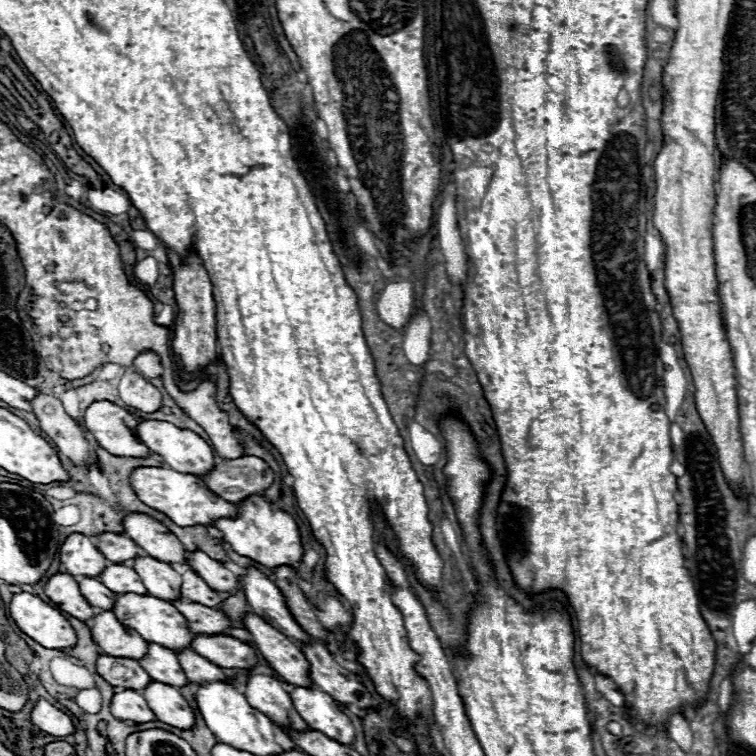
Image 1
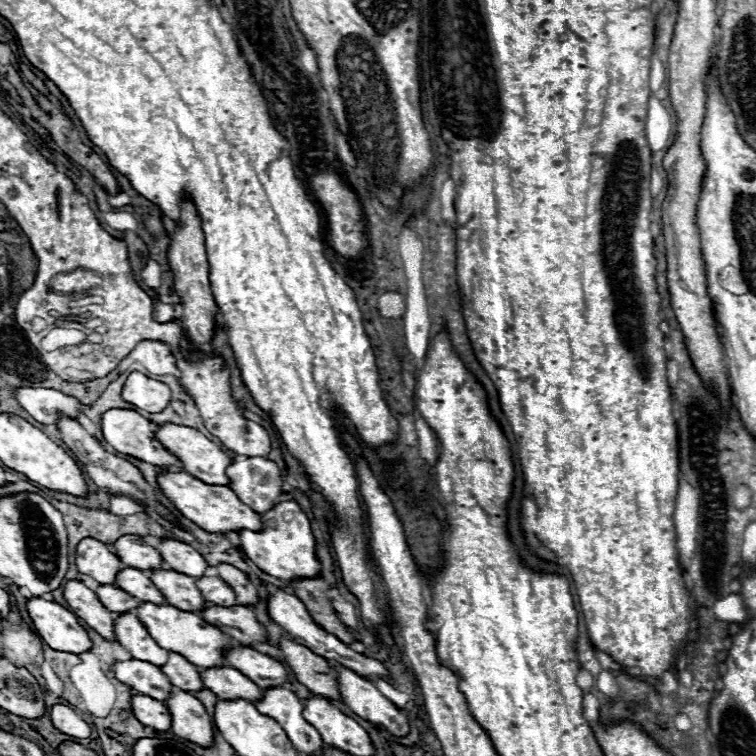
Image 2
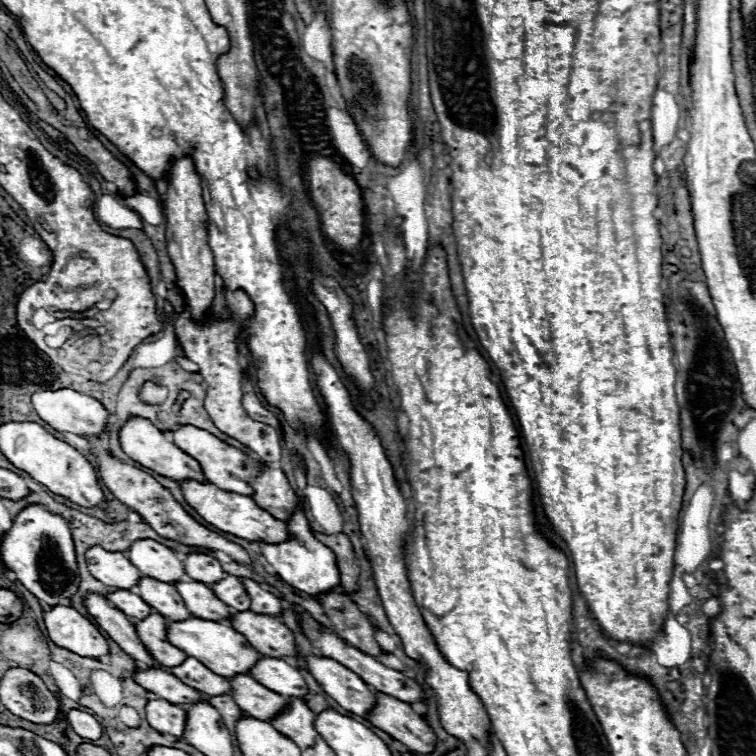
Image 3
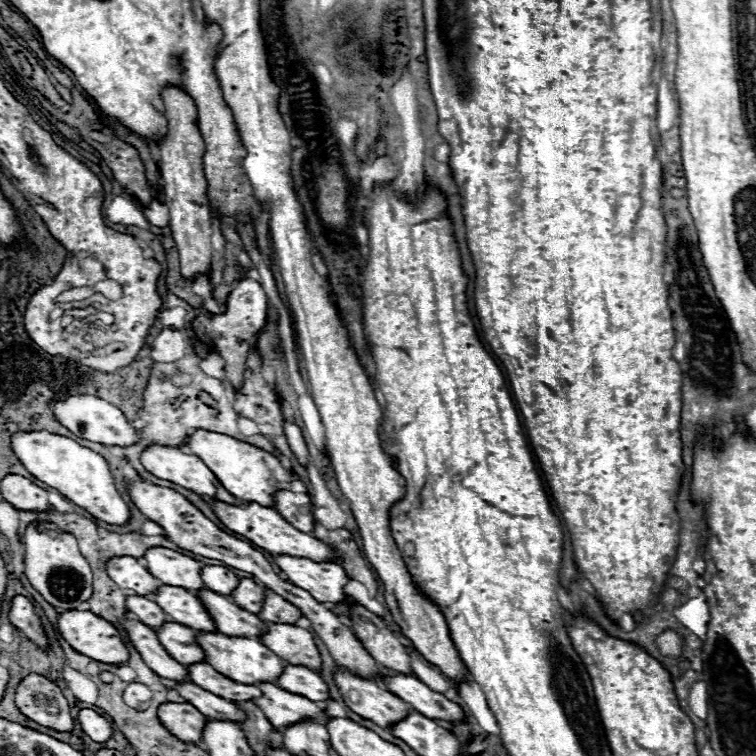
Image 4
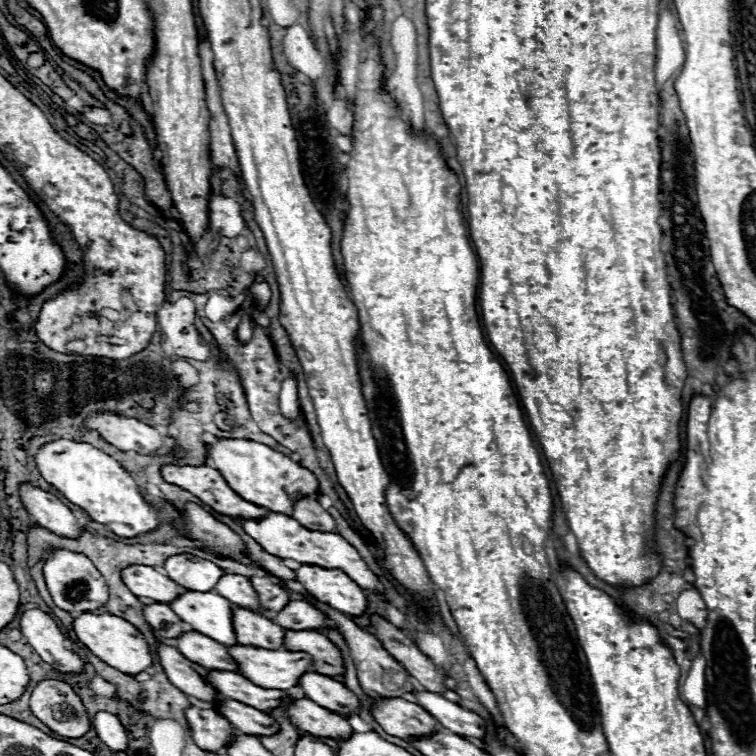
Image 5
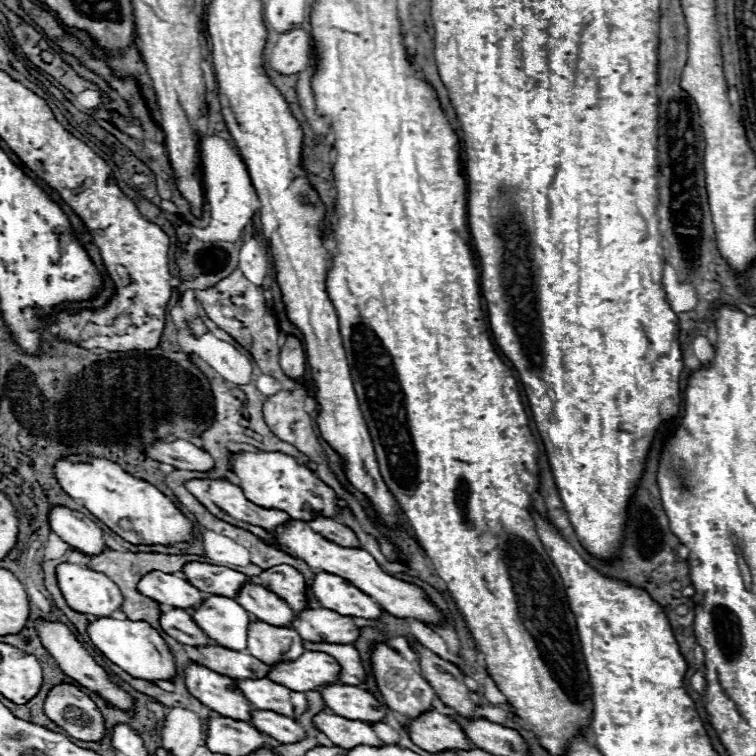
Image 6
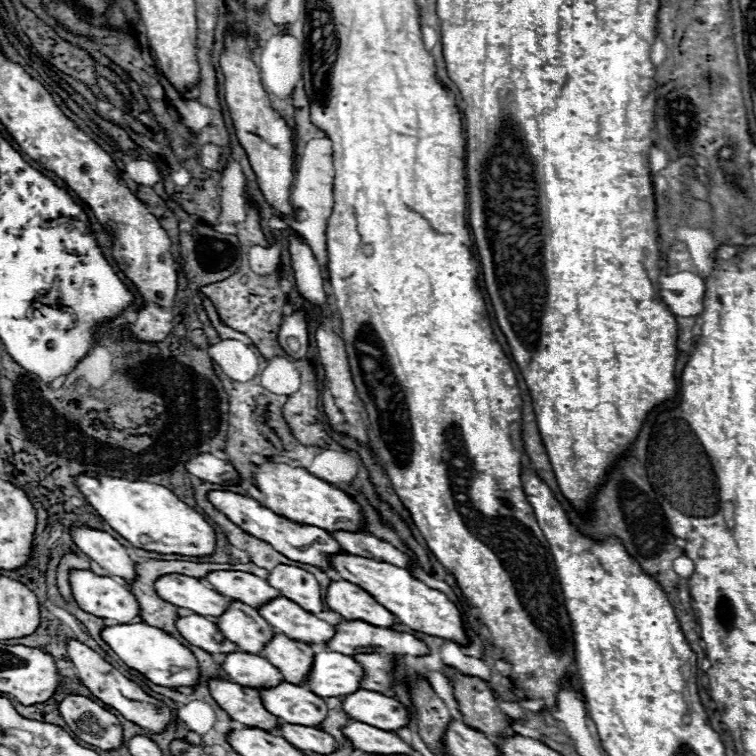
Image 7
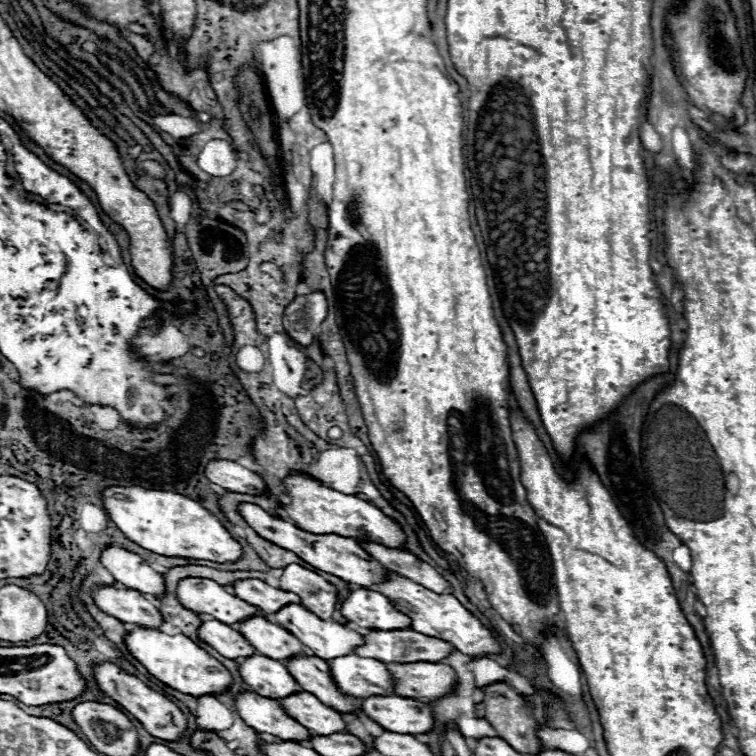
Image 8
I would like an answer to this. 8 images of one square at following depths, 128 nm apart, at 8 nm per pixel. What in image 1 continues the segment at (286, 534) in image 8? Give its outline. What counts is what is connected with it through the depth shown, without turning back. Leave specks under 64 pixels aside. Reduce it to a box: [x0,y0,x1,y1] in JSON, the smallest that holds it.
[84,400,150,458]

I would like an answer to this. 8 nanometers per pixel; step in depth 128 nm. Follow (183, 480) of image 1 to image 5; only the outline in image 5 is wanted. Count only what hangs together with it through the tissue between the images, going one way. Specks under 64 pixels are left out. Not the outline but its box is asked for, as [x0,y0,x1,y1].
[240,512,384,594]

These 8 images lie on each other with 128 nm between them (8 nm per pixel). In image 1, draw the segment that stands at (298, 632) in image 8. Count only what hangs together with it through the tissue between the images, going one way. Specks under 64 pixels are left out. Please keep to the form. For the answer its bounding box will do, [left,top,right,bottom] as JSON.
[124,514,186,564]

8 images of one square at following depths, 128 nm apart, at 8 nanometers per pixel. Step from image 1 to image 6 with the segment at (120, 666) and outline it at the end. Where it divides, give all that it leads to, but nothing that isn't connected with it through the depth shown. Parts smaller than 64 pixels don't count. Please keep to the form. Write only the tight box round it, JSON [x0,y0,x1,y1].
[250,710,306,744]

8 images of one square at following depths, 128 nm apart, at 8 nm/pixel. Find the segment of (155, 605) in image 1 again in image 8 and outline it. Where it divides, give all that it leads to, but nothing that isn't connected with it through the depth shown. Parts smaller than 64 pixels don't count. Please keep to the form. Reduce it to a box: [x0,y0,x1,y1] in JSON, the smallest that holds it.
[330,654,394,698]

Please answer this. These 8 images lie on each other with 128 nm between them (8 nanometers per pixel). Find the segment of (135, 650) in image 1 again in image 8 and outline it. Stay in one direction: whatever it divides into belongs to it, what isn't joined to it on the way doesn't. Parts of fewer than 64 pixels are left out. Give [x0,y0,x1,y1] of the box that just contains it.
[240,654,304,700]

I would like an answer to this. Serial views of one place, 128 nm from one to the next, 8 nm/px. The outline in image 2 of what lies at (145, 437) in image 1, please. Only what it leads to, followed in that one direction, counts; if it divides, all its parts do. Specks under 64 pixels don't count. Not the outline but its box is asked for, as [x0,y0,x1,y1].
[156,424,232,486]

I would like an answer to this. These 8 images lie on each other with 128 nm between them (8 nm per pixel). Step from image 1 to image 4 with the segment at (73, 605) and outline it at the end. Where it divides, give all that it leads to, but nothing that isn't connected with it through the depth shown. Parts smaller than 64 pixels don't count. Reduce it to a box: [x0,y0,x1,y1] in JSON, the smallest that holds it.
[124,620,190,682]

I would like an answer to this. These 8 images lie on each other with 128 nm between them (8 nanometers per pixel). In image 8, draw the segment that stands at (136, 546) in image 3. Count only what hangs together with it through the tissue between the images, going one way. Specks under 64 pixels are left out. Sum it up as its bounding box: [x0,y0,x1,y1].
[232,580,302,614]

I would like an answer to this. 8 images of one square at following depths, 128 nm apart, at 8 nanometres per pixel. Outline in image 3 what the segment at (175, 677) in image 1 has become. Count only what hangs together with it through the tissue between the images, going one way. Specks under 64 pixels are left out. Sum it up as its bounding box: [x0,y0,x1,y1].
[170,658,232,696]

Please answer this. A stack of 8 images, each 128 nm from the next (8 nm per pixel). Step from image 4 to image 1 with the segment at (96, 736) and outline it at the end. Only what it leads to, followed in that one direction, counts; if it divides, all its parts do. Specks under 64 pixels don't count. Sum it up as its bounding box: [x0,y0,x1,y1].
[32,700,76,736]

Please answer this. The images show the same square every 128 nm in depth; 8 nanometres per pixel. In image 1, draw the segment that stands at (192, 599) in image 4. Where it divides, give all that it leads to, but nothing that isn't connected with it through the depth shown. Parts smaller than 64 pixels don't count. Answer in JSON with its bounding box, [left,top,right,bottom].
[98,564,148,596]

